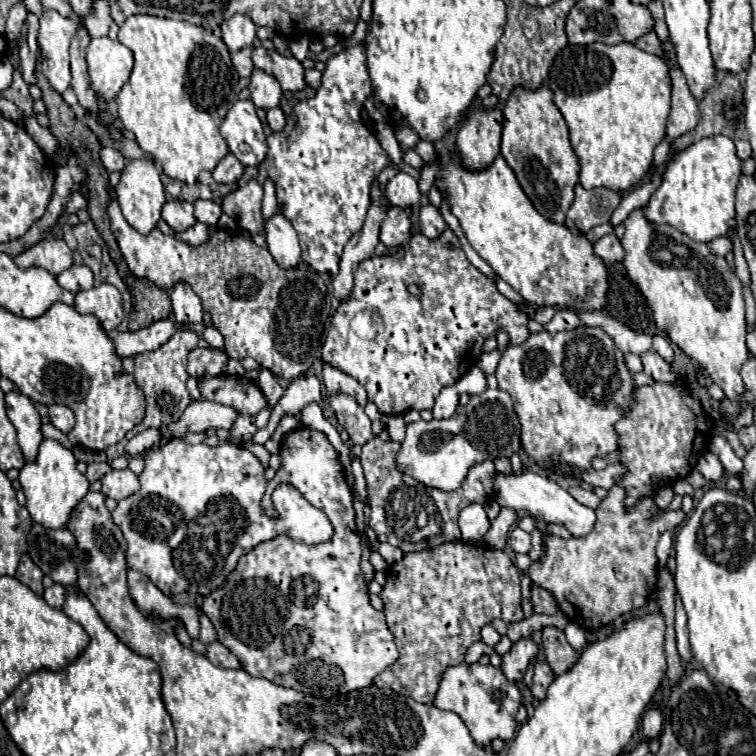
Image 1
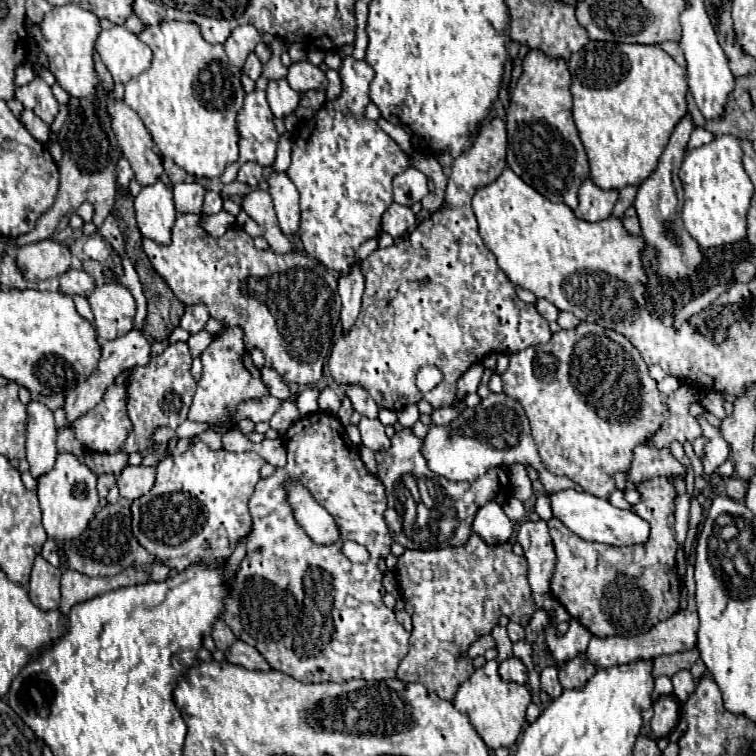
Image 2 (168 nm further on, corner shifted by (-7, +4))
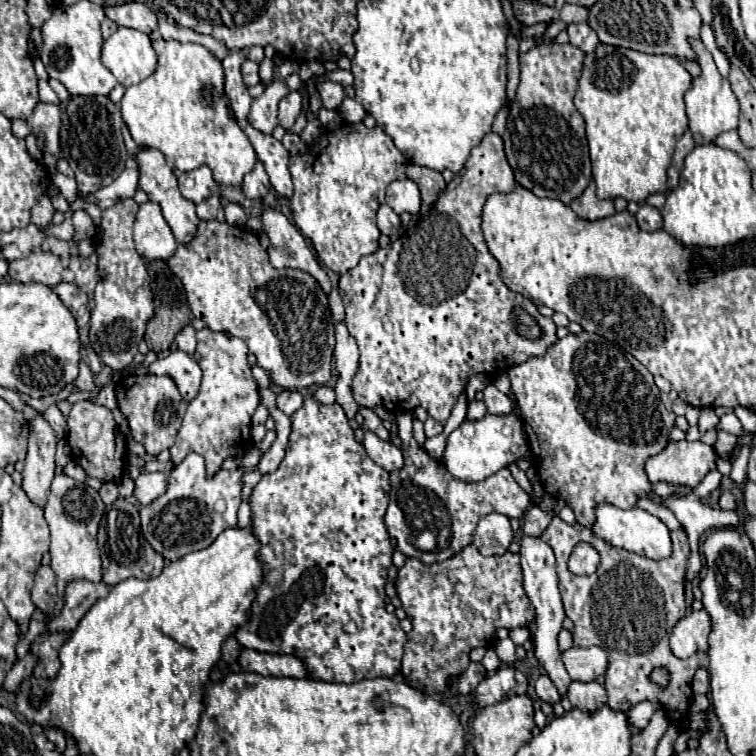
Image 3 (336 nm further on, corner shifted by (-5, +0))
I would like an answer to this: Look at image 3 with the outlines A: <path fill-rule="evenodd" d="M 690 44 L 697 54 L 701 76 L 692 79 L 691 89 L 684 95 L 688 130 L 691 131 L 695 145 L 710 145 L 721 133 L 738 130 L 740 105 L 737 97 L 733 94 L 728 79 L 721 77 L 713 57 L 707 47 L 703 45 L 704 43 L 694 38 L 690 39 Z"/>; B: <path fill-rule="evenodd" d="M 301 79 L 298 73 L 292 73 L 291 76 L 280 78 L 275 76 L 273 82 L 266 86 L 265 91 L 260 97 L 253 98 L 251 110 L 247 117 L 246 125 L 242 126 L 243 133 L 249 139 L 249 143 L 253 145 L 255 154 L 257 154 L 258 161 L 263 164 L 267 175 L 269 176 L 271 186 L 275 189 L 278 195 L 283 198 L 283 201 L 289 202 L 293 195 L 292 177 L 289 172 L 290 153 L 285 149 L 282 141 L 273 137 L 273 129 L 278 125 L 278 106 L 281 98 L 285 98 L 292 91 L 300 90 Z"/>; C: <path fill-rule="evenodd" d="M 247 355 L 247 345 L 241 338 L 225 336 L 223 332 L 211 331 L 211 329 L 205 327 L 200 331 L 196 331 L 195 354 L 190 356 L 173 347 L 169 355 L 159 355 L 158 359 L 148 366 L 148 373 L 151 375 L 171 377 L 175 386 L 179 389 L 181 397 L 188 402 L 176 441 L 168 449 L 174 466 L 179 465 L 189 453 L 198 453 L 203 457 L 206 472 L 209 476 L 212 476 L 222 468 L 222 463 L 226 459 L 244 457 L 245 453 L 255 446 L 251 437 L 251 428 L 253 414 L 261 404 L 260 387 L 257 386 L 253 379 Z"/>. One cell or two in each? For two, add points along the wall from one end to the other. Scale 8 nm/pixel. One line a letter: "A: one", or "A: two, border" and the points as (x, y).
A: one
B: two, border (247, 122), (265, 133), (272, 134)
C: two, border (192, 355), (192, 358), (200, 368), (201, 377), (195, 396), (188, 402)

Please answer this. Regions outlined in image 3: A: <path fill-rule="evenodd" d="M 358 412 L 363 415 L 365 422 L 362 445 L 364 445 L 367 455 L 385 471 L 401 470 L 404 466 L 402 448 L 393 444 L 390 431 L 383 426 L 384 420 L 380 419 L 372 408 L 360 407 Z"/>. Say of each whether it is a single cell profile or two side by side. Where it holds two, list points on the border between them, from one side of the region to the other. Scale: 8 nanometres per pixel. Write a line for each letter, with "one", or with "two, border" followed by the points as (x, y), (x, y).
A: two, border (365, 430), (374, 432), (383, 440), (391, 442)

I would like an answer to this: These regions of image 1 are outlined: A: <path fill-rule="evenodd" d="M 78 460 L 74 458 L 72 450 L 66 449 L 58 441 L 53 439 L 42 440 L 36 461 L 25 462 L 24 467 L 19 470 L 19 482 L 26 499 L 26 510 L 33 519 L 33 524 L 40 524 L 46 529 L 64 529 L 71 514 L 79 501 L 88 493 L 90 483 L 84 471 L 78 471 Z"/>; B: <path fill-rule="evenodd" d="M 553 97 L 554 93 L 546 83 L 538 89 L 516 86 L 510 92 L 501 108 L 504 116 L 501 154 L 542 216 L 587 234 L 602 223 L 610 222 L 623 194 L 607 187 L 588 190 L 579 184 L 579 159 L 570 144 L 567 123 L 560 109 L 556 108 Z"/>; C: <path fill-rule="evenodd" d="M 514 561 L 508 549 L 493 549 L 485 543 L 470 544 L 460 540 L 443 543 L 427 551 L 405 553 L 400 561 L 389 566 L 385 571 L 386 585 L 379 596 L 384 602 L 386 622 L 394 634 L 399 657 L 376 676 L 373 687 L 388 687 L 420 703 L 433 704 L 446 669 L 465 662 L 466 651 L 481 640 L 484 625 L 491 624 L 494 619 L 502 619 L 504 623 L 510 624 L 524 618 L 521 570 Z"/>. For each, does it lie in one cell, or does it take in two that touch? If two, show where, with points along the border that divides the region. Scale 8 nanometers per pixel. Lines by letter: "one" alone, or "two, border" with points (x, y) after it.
A: one
B: two, border (578, 184), (573, 188), (574, 196), (571, 205), (565, 212), (565, 223)
C: one

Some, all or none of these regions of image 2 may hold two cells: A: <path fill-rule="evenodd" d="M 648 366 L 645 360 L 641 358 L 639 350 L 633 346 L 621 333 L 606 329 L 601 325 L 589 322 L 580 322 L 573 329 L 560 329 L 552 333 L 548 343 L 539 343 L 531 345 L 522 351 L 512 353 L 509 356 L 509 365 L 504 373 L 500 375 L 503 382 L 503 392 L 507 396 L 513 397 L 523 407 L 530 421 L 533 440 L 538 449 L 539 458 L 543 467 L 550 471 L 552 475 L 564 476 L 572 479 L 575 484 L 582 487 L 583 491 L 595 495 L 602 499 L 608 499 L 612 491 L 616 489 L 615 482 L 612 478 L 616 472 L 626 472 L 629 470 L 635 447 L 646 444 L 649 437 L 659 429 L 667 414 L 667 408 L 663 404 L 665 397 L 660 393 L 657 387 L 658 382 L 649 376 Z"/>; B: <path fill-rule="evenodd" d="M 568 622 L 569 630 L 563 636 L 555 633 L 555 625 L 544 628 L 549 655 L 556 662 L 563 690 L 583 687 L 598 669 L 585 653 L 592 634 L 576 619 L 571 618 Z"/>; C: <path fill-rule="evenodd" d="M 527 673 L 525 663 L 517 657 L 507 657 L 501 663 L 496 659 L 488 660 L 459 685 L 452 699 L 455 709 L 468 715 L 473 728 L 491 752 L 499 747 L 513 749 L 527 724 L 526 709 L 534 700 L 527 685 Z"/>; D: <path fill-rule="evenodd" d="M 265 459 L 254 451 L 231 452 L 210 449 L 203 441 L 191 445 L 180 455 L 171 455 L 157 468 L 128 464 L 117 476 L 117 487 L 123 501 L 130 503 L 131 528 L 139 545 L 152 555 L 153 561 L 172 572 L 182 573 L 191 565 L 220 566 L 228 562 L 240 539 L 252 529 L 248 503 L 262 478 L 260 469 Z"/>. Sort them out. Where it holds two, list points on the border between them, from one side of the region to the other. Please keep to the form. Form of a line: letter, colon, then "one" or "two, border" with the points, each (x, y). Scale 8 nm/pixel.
A: one
B: two, border (584, 651), (581, 650), (571, 658), (555, 665)
C: two, border (499, 662), (497, 671), (504, 680), (526, 685)
D: two, border (156, 469), (152, 486), (146, 493), (130, 503)

